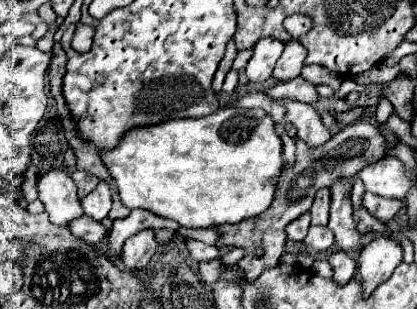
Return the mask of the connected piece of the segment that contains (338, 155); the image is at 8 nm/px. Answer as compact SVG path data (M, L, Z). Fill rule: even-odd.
M358 121L354 125L344 127L326 145L320 145L320 147L310 147L302 139L296 139L296 163L292 169L284 169L272 205L258 217L252 217L250 221L218 227L224 233L224 237L218 241L218 245L244 247L246 257L242 261L238 261L238 265L242 265L242 269L246 271L248 281L254 281L264 269L278 265L278 259L284 253L284 243L286 243L286 237L282 235L284 227L292 219L300 217L302 213L306 213L312 207L312 201L314 201L314 195L318 189L332 187L340 179L352 179L360 169L382 159L384 155L386 155L384 153L384 137L382 137L380 129L366 121Z

